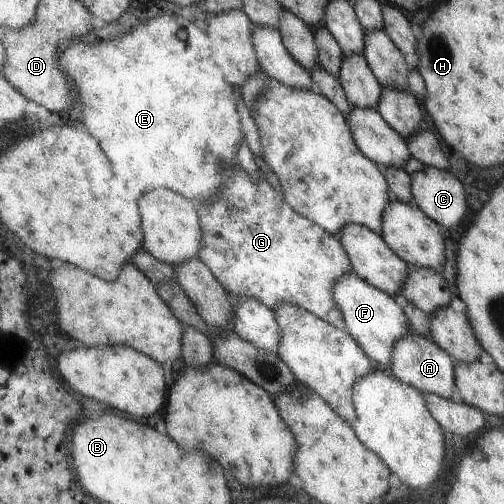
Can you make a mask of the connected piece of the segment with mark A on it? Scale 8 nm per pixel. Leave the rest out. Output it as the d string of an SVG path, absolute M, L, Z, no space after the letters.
M410 332L397 339L391 351L391 373L400 381L414 386L422 393L431 393L446 399L456 398L454 358L429 337Z

